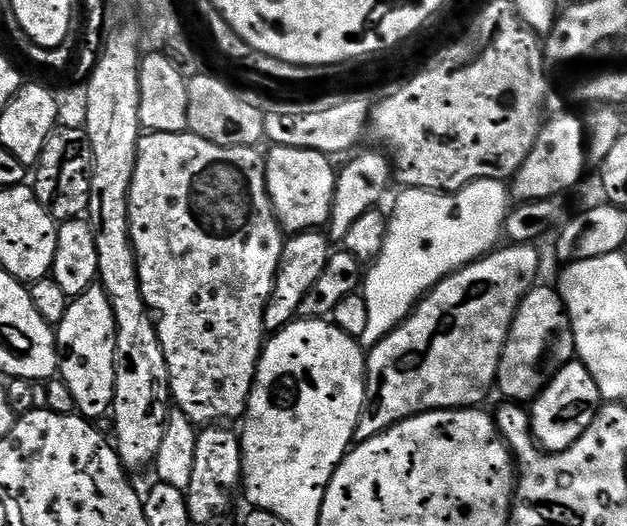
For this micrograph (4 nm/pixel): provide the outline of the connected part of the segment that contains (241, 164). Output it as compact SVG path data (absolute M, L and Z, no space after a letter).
M189 131L185 133L147 133L143 132L138 140L138 153L135 155L134 174L131 179L130 193L127 195L127 219L129 221L130 244L134 248L134 259L138 267L139 289L142 292L143 303L147 309L156 318L158 326L158 338L160 339L160 347L164 347L164 359L168 363L168 375L170 376L170 396L173 404L176 406L177 412L188 415L188 419L196 427L205 427L215 423L233 422L233 417L241 418L246 411L246 403L250 400L250 388L254 386L254 372L258 369L258 359L262 356L262 346L264 338L267 336L264 327L264 311L268 299L274 290L274 280L278 274L278 264L282 258L282 247L284 244L284 230L278 223L278 216L274 214L274 208L270 202L270 196L266 190L266 162L263 154L254 147L220 147L216 143L208 143L208 139L200 139Z

